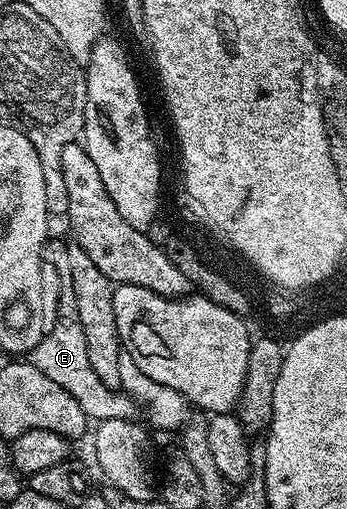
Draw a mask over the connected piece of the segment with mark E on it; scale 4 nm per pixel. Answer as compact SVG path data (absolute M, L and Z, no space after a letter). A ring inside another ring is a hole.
M59 248L54 254L54 270L62 281L62 291L58 294L58 319L43 333L40 344L30 351L28 358L34 367L48 380L60 384L64 392L76 396L76 404L84 408L87 419L95 423L117 418L137 419L140 407L129 394L121 389L108 386L96 376L91 361L88 360L88 347L84 344L84 328L80 328L80 312L76 312L76 292L72 292L72 268L68 268L68 256L65 249Z

